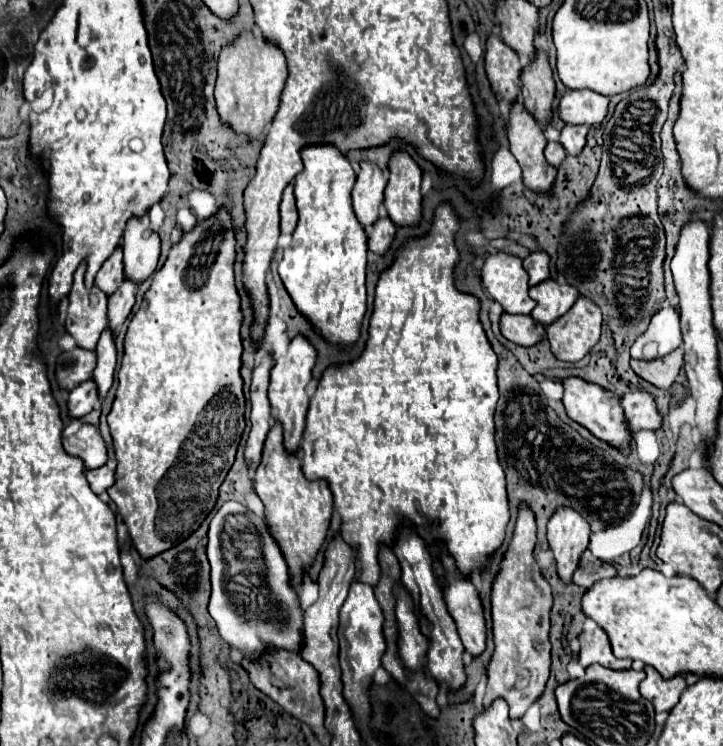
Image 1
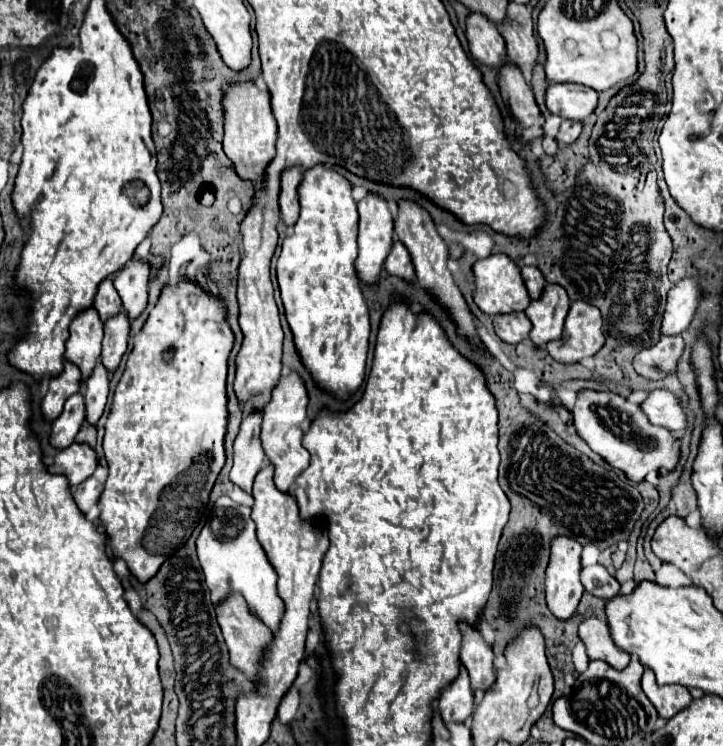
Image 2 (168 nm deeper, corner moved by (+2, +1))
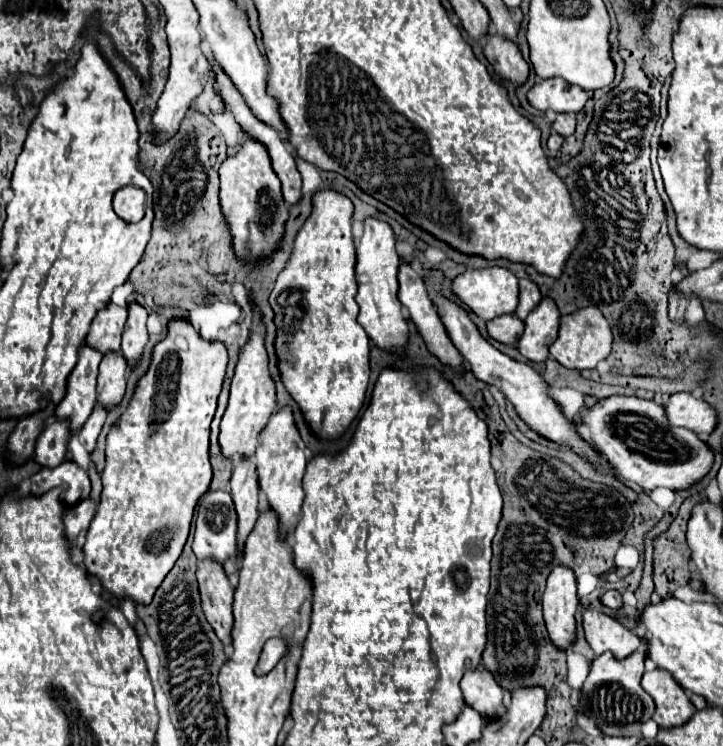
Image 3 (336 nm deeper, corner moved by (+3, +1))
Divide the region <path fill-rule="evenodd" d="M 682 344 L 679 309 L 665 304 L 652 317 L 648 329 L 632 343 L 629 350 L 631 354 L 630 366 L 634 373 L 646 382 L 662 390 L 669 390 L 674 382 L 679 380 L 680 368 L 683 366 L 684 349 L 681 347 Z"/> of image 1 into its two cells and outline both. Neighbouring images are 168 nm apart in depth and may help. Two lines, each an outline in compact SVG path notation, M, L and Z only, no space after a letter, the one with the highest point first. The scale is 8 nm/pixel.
M665 304L648 329L636 338L630 348L631 359L656 360L677 350L683 344L679 309Z
M679 347L671 354L656 360L630 359L629 363L637 376L662 390L671 389L679 380L680 368L683 366L684 349Z

